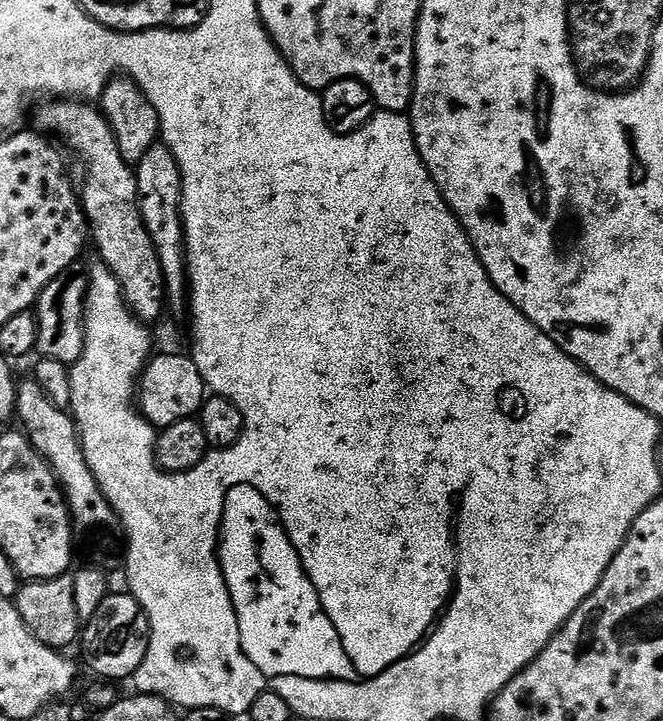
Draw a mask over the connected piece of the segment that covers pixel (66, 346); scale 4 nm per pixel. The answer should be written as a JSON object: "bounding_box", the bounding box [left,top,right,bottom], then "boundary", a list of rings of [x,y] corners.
{"bounding_box":[34,262,89,366],"boundary":[[[77,262],[62,270],[62,274],[58,274],[58,278],[42,290],[40,299],[34,305],[38,324],[36,352],[69,366],[78,362],[84,349],[84,299],[88,293],[89,269],[82,265]]]}

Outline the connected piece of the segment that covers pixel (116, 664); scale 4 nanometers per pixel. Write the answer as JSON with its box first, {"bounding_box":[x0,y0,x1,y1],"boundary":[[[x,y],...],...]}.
{"bounding_box":[82,594,148,682],"boundary":[[[109,594],[98,606],[94,618],[90,618],[82,628],[84,660],[97,677],[108,682],[127,681],[142,666],[148,649],[148,619],[142,606],[130,594],[116,596]]]}

